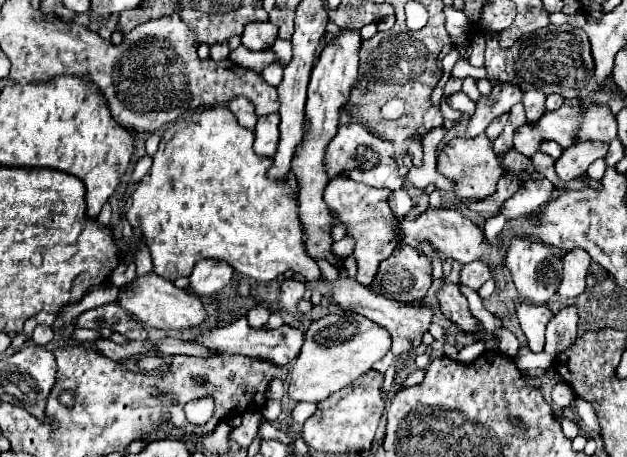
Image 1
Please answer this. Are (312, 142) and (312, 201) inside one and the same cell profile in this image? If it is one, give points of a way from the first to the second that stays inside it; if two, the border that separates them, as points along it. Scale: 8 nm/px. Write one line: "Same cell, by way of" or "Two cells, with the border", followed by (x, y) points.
Same cell, by way of (306, 172)

